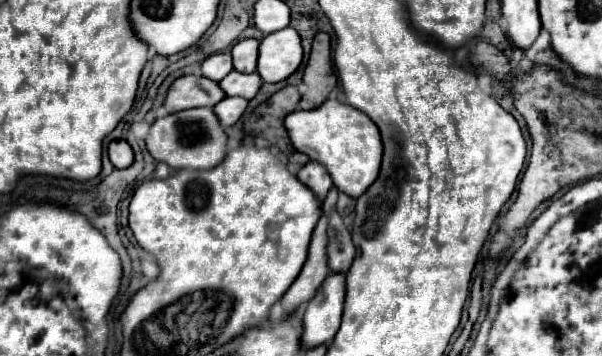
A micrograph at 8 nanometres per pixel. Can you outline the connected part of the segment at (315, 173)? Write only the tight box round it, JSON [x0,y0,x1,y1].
[297,160,333,200]

